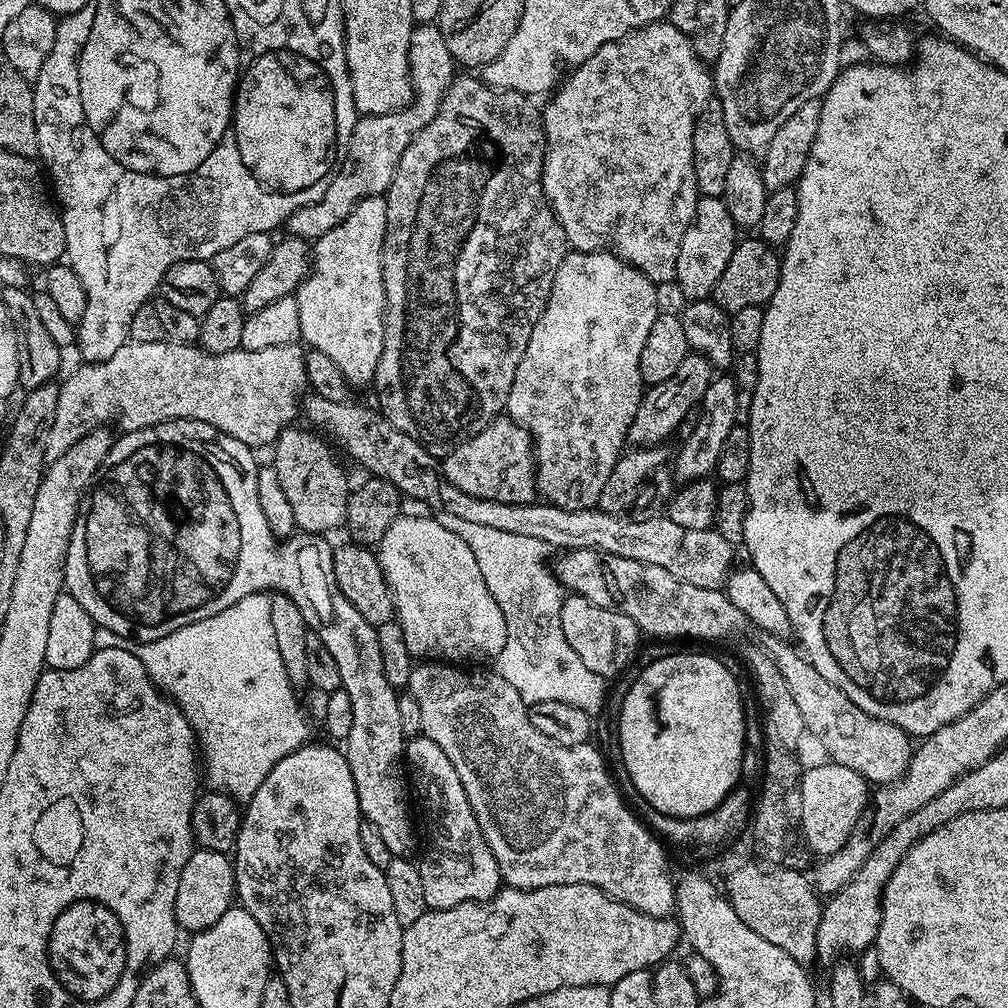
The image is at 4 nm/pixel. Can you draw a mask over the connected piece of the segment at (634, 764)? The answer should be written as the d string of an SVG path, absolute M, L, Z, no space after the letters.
M652 642L648 648L648 656L656 660L648 664L636 676L636 681L628 688L624 701L620 704L620 743L622 762L626 773L627 783L636 787L636 792L652 807L653 813L662 816L679 816L680 818L694 818L714 810L729 796L732 789L737 787L742 780L742 769L744 766L744 696L740 692L740 684L736 676L716 656L707 656L704 652L676 652L673 656L664 656L668 648L664 642Z

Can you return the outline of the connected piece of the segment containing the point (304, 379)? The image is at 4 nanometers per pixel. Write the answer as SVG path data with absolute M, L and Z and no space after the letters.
M168 338L159 340L158 342L129 342L124 344L118 350L114 350L114 354L110 354L110 358L81 363L79 365L81 368L74 369L65 380L62 380L60 393L58 394L58 410L54 410L54 426L46 438L45 461L51 462L57 460L59 456L66 454L66 450L70 450L70 446L74 446L74 442L81 440L86 433L92 431L94 428L111 425L111 420L120 420L121 429L124 432L133 432L139 428L149 428L167 420L197 420L198 422L206 422L210 426L214 426L219 432L230 434L230 438L238 438L238 442L242 442L250 450L264 448L267 444L268 447L275 445L276 439L280 436L280 431L289 427L295 421L292 419L295 418L296 412L298 416L302 397L308 388L308 375L306 374L306 366L304 365L305 355L305 349L299 343L287 344L286 346L270 346L267 350L254 350L253 352L247 352L245 348L238 347L226 354L210 354L196 344L181 344L173 342Z

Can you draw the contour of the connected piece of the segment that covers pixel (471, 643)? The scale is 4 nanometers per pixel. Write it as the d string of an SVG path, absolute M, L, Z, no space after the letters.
M401 514L390 522L389 528L383 534L378 545L378 555L382 574L386 578L388 591L392 598L394 619L402 626L402 634L406 637L406 650L410 650L413 658L420 662L451 662L457 666L480 666L483 665L480 664L483 660L495 662L498 654L502 654L506 646L506 618L498 602L494 602L494 594L490 594L490 590L486 587L486 578L482 578L482 570L478 570L478 562L474 559L470 546L466 546L466 542L462 542L462 538L454 534L454 530L446 530L446 526L442 526L435 515L407 516L407 514Z

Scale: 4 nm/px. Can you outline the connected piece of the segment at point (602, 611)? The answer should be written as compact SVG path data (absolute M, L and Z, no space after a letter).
M575 594L565 595L562 632L586 667L605 678L618 675L635 658L642 639L640 628L633 620L626 618L626 614L617 612L614 608L594 606L594 602Z

